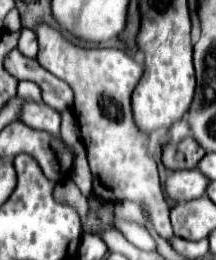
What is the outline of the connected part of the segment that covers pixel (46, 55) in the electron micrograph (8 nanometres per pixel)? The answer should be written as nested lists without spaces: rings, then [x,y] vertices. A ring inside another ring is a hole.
[[[39,24],[35,32],[39,38],[37,62],[57,78],[67,82],[75,94],[73,112],[79,122],[83,142],[89,150],[89,166],[93,174],[91,194],[101,202],[131,200],[141,204],[147,210],[155,230],[163,238],[173,236],[169,206],[161,190],[157,164],[147,152],[149,134],[137,128],[131,112],[131,94],[139,78],[143,76],[143,66],[117,48],[79,48],[67,42],[49,24]]]

